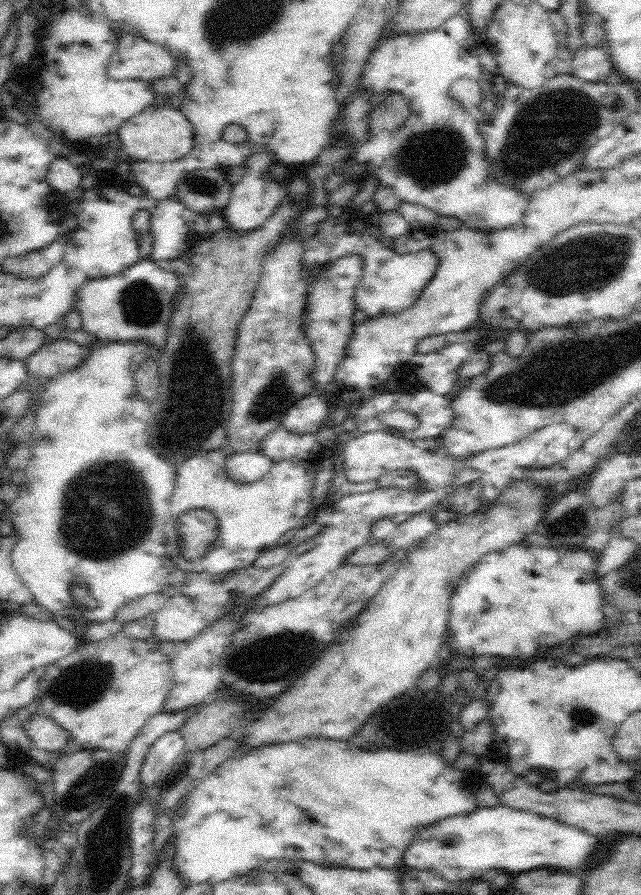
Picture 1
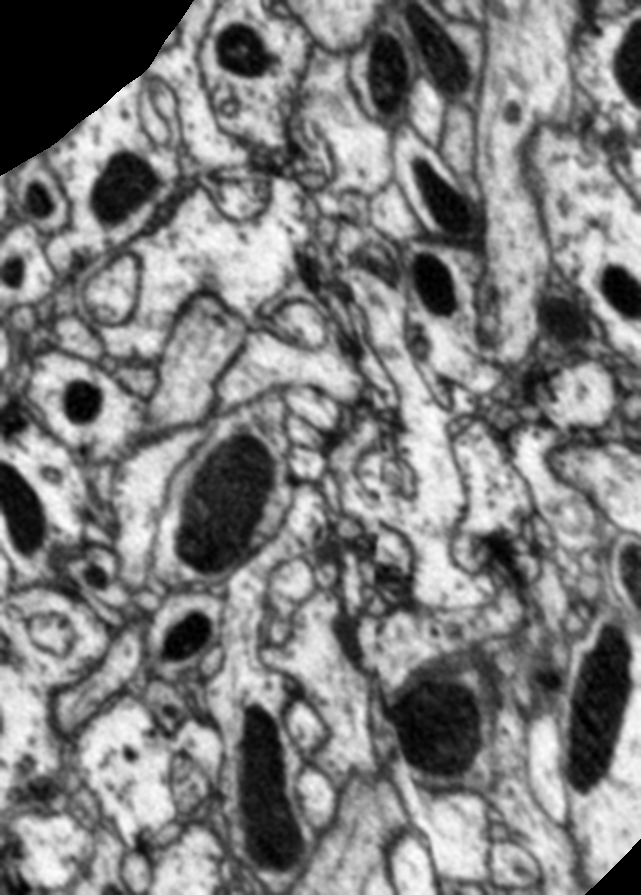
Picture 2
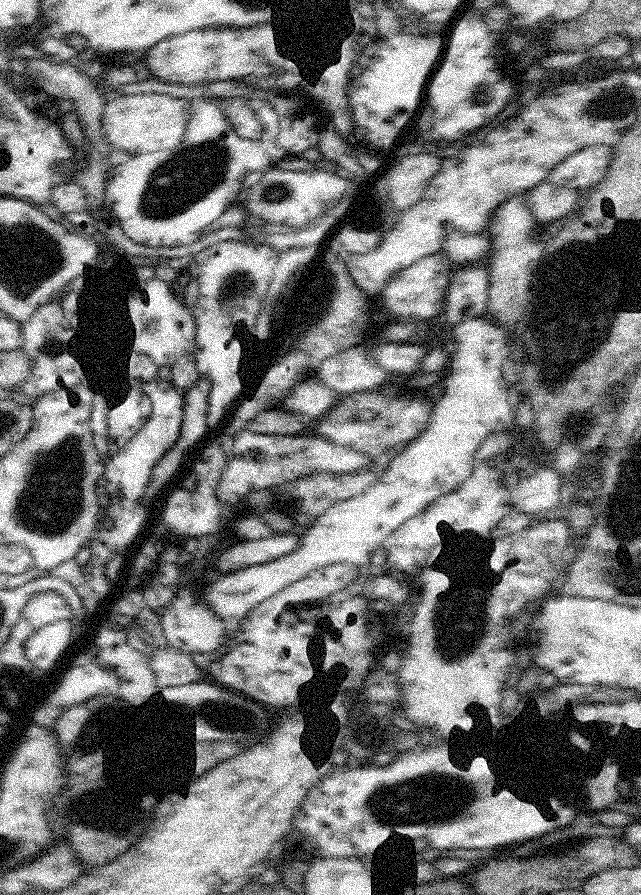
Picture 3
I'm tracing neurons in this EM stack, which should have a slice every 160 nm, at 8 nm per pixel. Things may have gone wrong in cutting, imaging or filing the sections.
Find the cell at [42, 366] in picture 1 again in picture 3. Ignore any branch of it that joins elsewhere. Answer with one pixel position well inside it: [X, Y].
[137, 366]

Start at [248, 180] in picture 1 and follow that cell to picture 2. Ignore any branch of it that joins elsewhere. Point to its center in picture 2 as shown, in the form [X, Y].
[142, 477]

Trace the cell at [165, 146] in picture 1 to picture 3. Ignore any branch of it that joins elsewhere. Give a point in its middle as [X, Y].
[143, 124]

